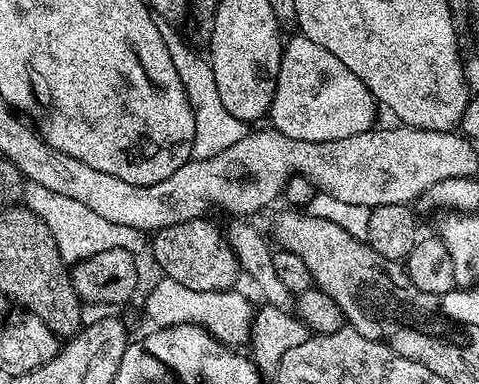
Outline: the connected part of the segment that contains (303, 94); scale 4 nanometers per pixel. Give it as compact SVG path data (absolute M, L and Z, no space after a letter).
M300 32L283 45L276 92L268 115L273 129L284 136L292 136L292 140L344 140L344 136L356 136L375 129L374 117L378 113L379 107L364 80L360 80L360 76L350 71L337 56L332 56L328 48L312 44L312 40Z

